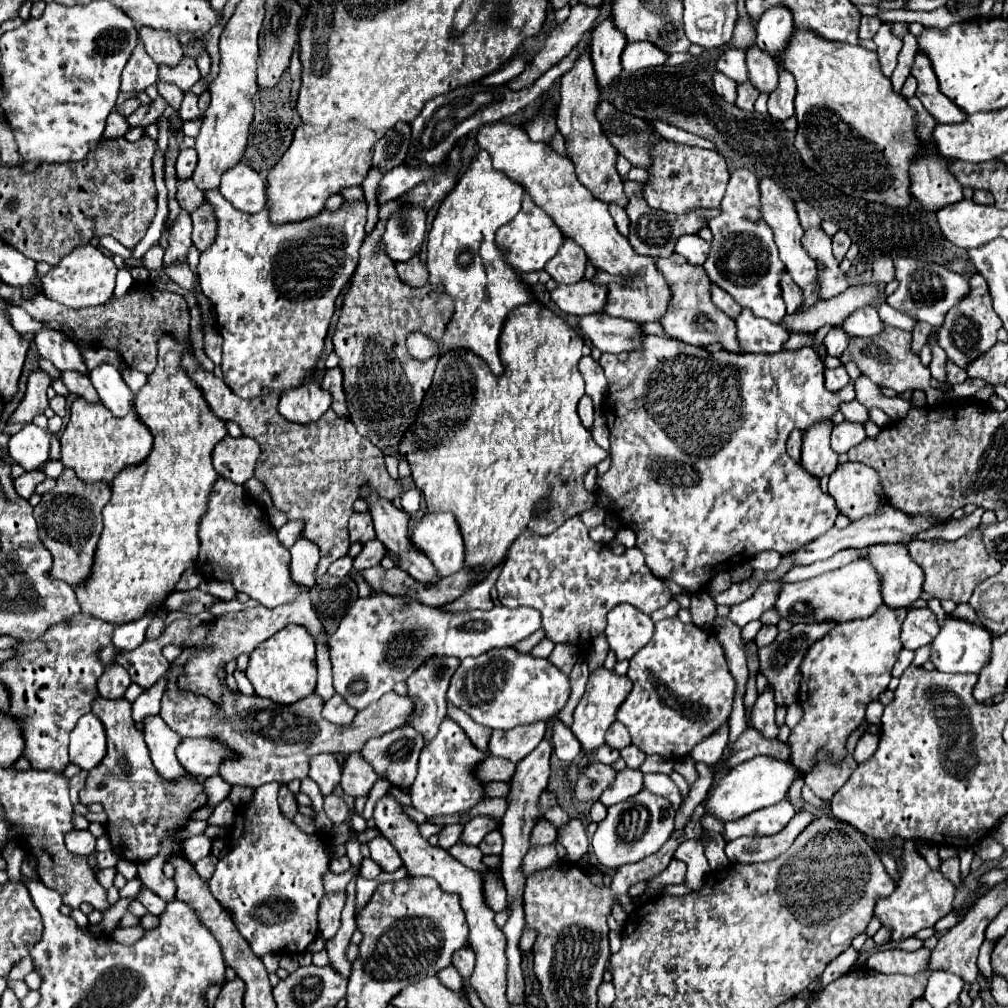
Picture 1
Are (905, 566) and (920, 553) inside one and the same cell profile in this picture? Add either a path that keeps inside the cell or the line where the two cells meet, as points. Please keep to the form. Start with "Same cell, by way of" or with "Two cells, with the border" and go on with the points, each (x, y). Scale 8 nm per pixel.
Two cells, with the border (906, 544), (911, 559), (923, 570), (924, 583), (922, 591)

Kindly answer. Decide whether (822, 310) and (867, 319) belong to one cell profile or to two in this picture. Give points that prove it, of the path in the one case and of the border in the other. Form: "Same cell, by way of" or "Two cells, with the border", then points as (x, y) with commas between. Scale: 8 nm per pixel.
Two cells, with the border (840, 328), (843, 326), (843, 321), (846, 321), (852, 314), (855, 314), (855, 311), (862, 310), (862, 308), (866, 306), (872, 306)

